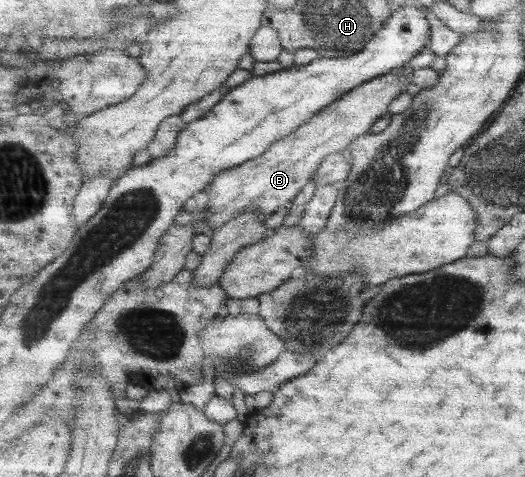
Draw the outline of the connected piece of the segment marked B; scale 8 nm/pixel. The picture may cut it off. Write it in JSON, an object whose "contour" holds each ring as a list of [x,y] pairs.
{"contour":[[[402,67],[384,77],[366,82],[323,110],[294,134],[276,142],[260,158],[220,174],[206,190],[210,193],[210,201],[206,207],[209,210],[209,228],[216,230],[248,212],[268,218],[278,208],[288,206],[292,200],[296,200],[298,194],[315,180],[322,163],[330,155],[346,152],[355,140],[370,134],[374,126],[390,113],[392,102],[410,90],[411,80],[405,76],[407,75]]]}

